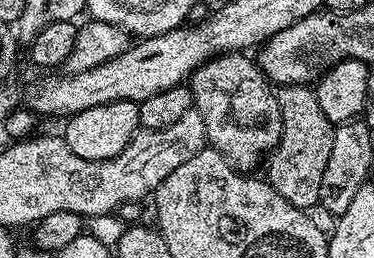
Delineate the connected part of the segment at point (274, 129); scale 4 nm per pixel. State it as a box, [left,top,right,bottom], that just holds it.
[188,52,282,174]

